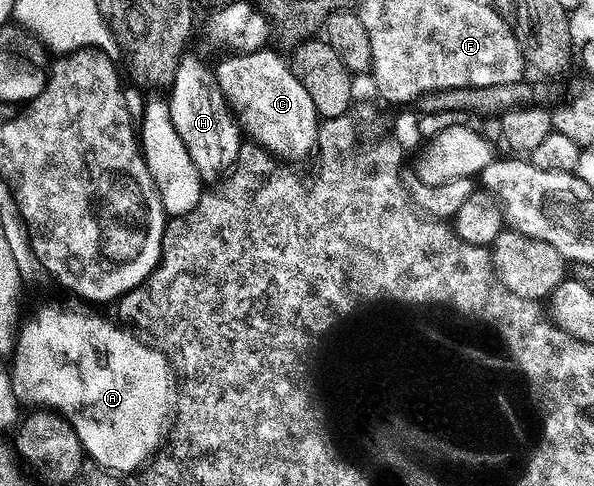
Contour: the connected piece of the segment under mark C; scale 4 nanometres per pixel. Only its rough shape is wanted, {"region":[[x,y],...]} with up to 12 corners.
{"region":[[272,47],[215,62],[243,132],[296,163],[318,114]]}

